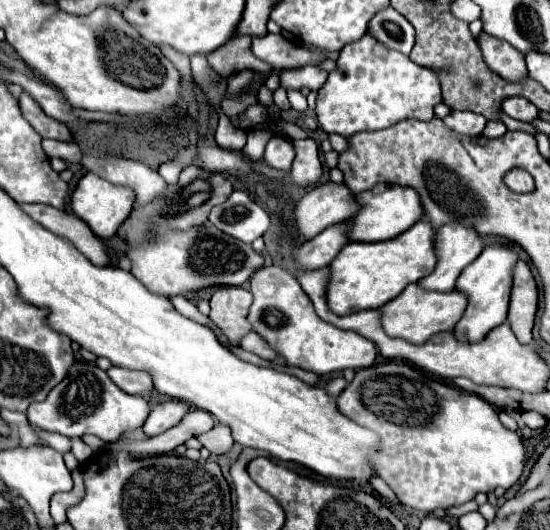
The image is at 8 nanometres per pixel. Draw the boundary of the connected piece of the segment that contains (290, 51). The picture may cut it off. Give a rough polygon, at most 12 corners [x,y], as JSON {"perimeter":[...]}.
{"perimeter":[[283,35],[253,37],[257,59],[273,69],[323,61]]}

